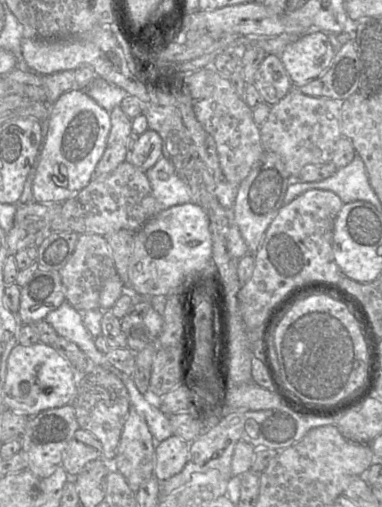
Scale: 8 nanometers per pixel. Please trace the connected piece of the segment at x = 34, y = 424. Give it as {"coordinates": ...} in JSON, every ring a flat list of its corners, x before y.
{"coordinates":[[71,404,47,409,29,417,21,436,22,451,27,456,27,469,39,479,52,475,56,468,62,465,64,452,79,428,75,410]]}

